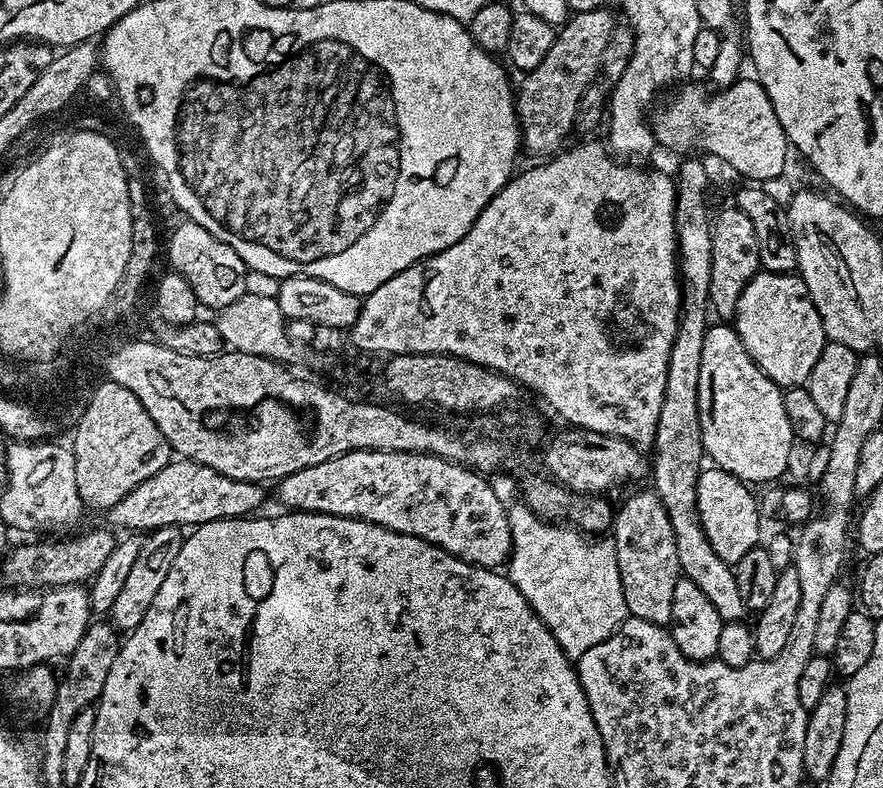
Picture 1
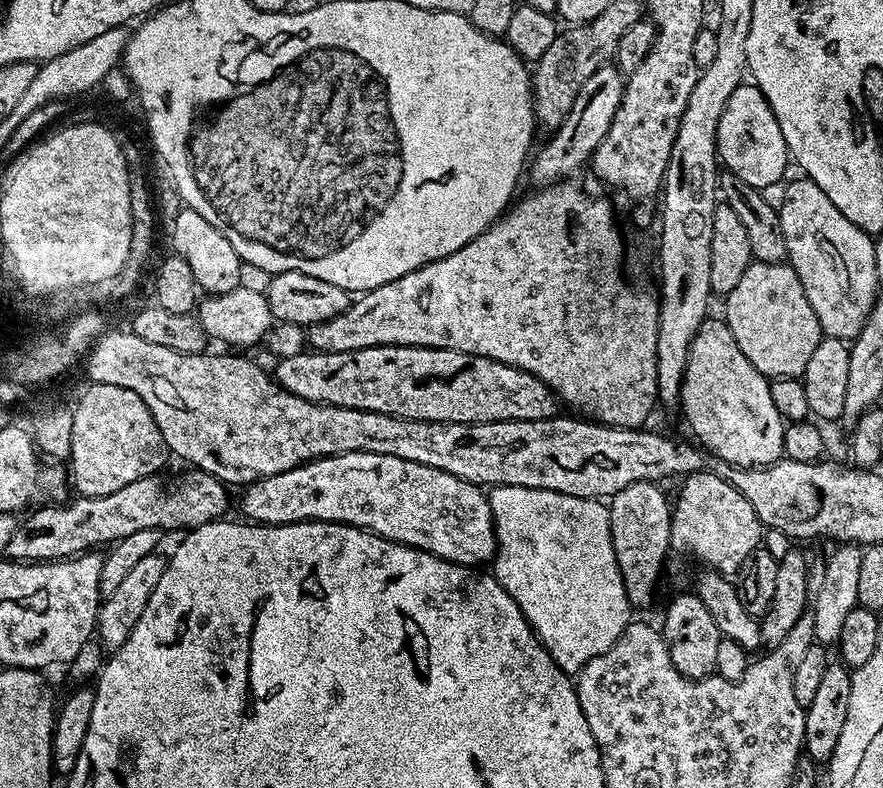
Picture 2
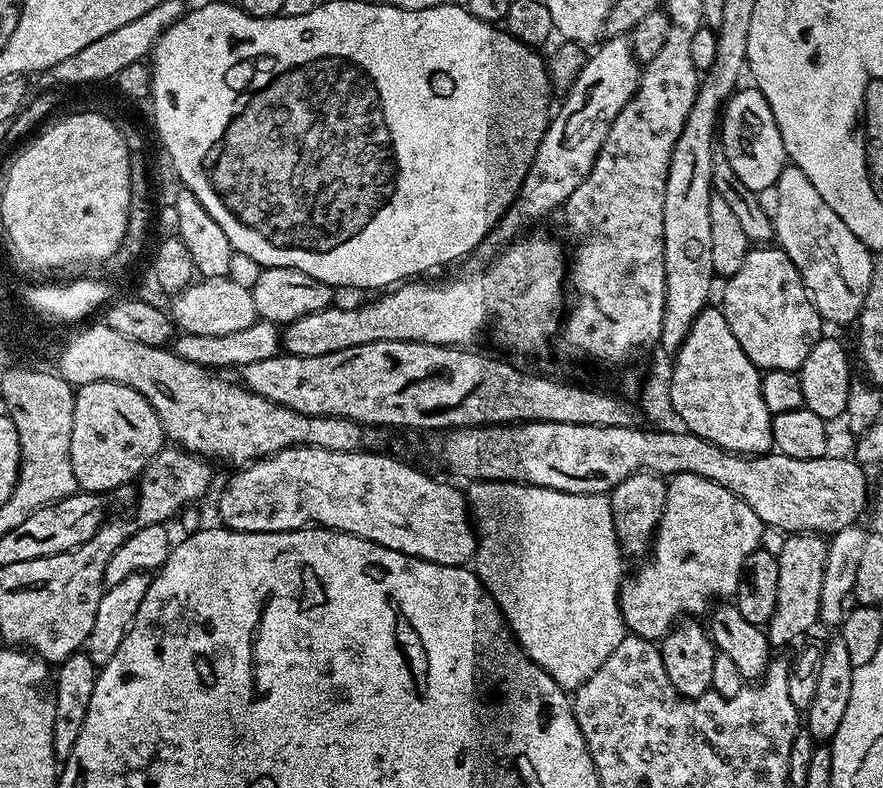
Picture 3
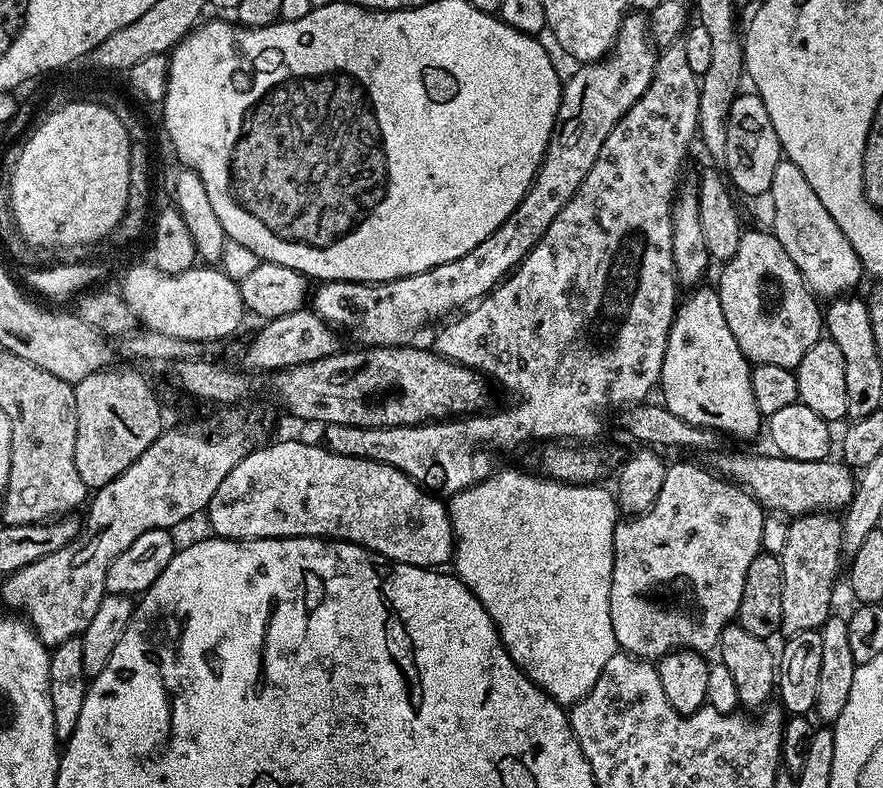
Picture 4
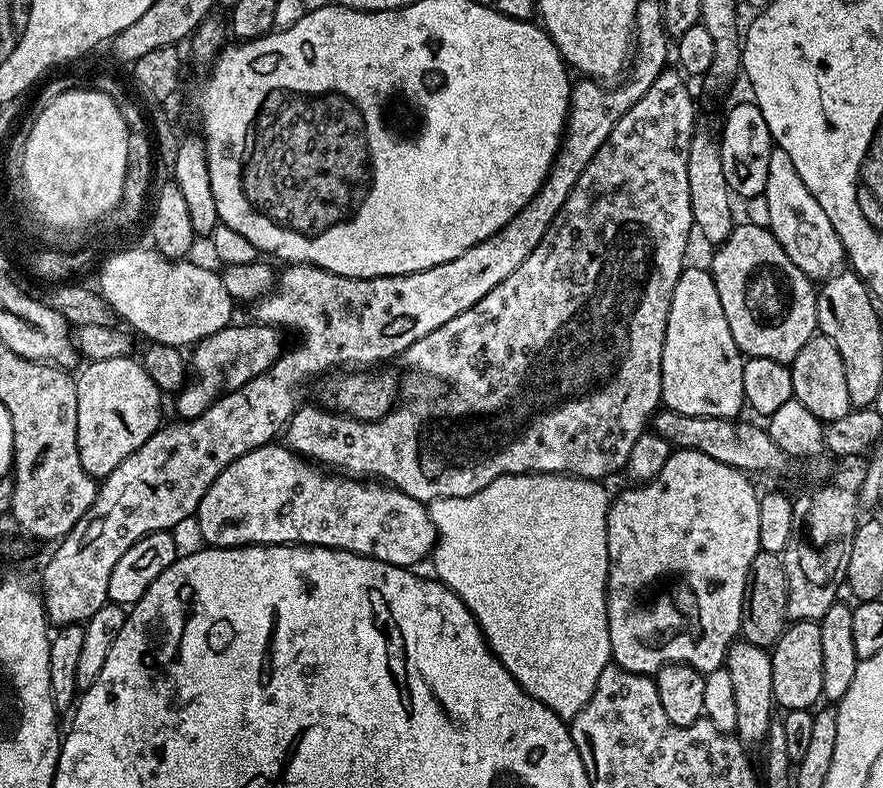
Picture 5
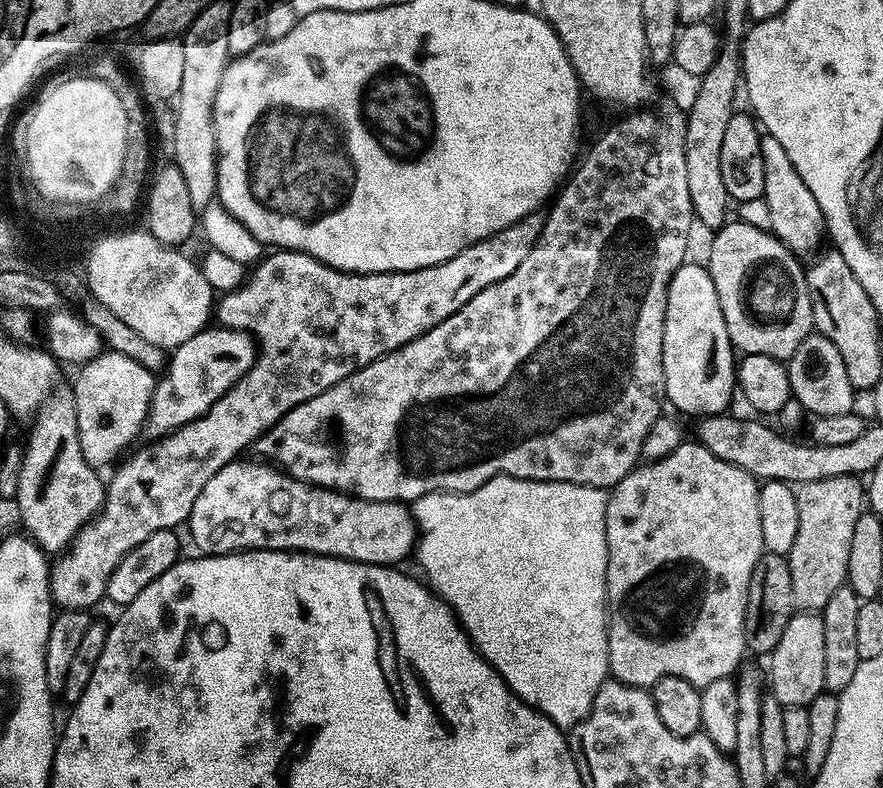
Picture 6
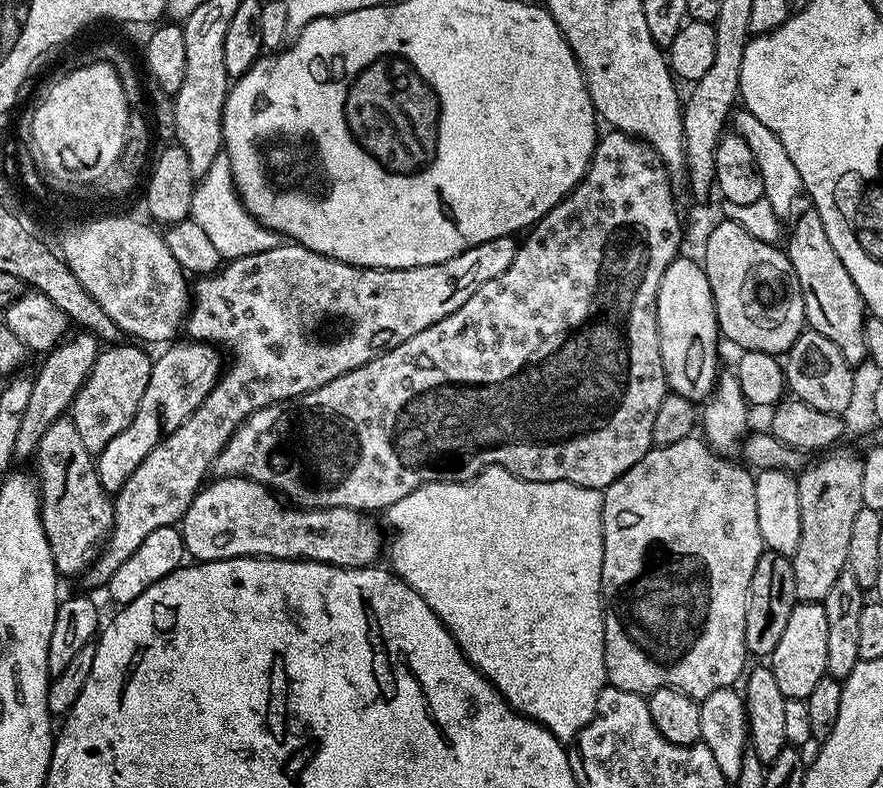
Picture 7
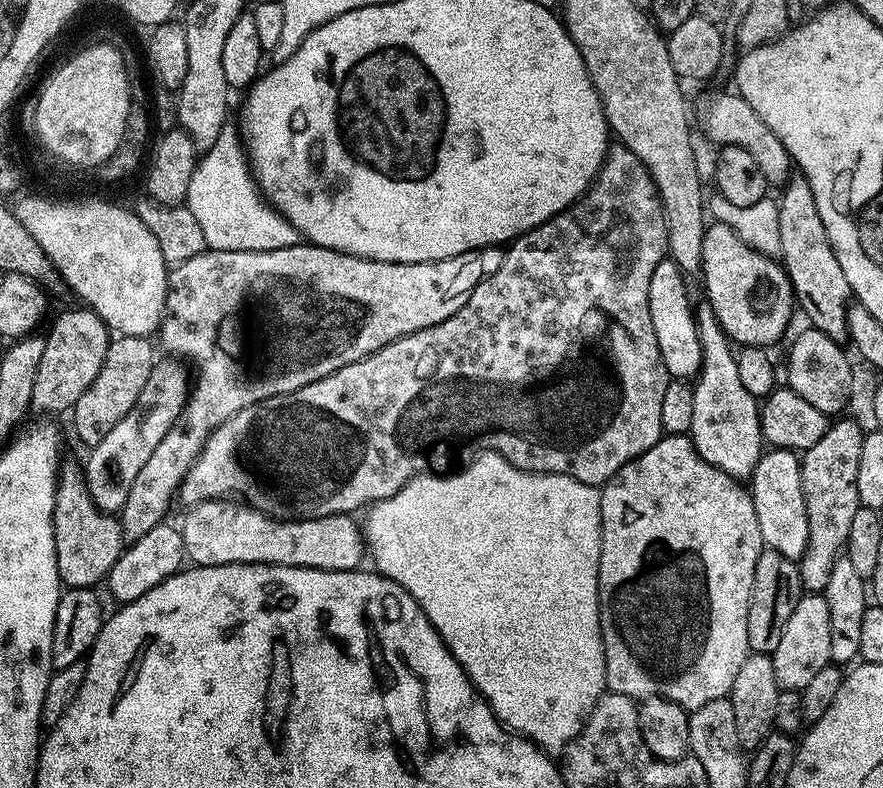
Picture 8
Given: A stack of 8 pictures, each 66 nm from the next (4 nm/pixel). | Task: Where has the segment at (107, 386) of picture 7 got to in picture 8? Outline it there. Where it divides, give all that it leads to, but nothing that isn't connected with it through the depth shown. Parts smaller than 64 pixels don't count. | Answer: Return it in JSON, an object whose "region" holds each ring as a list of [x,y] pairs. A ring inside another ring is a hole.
{"region":[[[117,335],[110,340],[98,376],[70,412],[76,436],[85,446],[102,442],[102,438],[106,438],[106,434],[110,434],[110,430],[114,430],[114,426],[122,422],[126,414],[130,414],[130,406],[138,402],[138,394],[142,394],[142,386],[146,386],[150,370],[158,363],[158,356],[152,353],[151,343],[153,341],[147,336]]]}

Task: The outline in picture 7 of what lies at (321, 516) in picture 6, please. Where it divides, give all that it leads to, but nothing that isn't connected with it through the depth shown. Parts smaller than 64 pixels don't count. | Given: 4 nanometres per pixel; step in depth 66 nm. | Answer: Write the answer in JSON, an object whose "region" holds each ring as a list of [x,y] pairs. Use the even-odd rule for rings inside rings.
{"region":[[[221,476],[205,483],[190,502],[182,521],[185,553],[196,562],[266,556],[269,560],[317,560],[339,568],[367,568],[379,561],[376,559],[380,556],[380,528],[371,515],[355,508],[284,508],[283,503],[271,488],[244,476]]]}

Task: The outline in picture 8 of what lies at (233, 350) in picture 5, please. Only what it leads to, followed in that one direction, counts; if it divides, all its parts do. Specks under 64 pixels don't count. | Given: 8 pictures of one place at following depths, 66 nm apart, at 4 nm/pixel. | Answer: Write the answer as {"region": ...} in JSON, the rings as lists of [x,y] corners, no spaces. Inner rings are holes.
{"region":[[[161,359],[150,370],[150,378],[146,378],[146,386],[142,386],[138,402],[130,406],[130,414],[126,414],[126,418],[122,418],[122,422],[118,422],[114,430],[102,438],[102,442],[91,445],[89,452],[92,453],[88,461],[83,461],[84,481],[90,498],[94,506],[105,514],[116,514],[123,508],[130,494],[130,486],[134,486],[134,478],[138,478],[138,470],[146,466],[150,454],[154,454],[154,446],[166,438],[167,431],[188,401],[189,369],[179,359],[167,359]]]}

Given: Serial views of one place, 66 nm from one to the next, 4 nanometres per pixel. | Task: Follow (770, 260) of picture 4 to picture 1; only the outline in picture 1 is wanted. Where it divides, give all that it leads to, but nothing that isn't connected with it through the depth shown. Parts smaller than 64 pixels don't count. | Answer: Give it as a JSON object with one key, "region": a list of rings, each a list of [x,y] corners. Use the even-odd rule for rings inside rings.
{"region":[[[757,272],[756,277],[746,286],[746,290],[742,290],[742,298],[738,298],[734,327],[750,358],[774,383],[780,385],[781,389],[807,385],[810,370],[814,370],[818,363],[818,354],[822,354],[826,343],[822,318],[806,290],[806,282],[792,272]]]}

